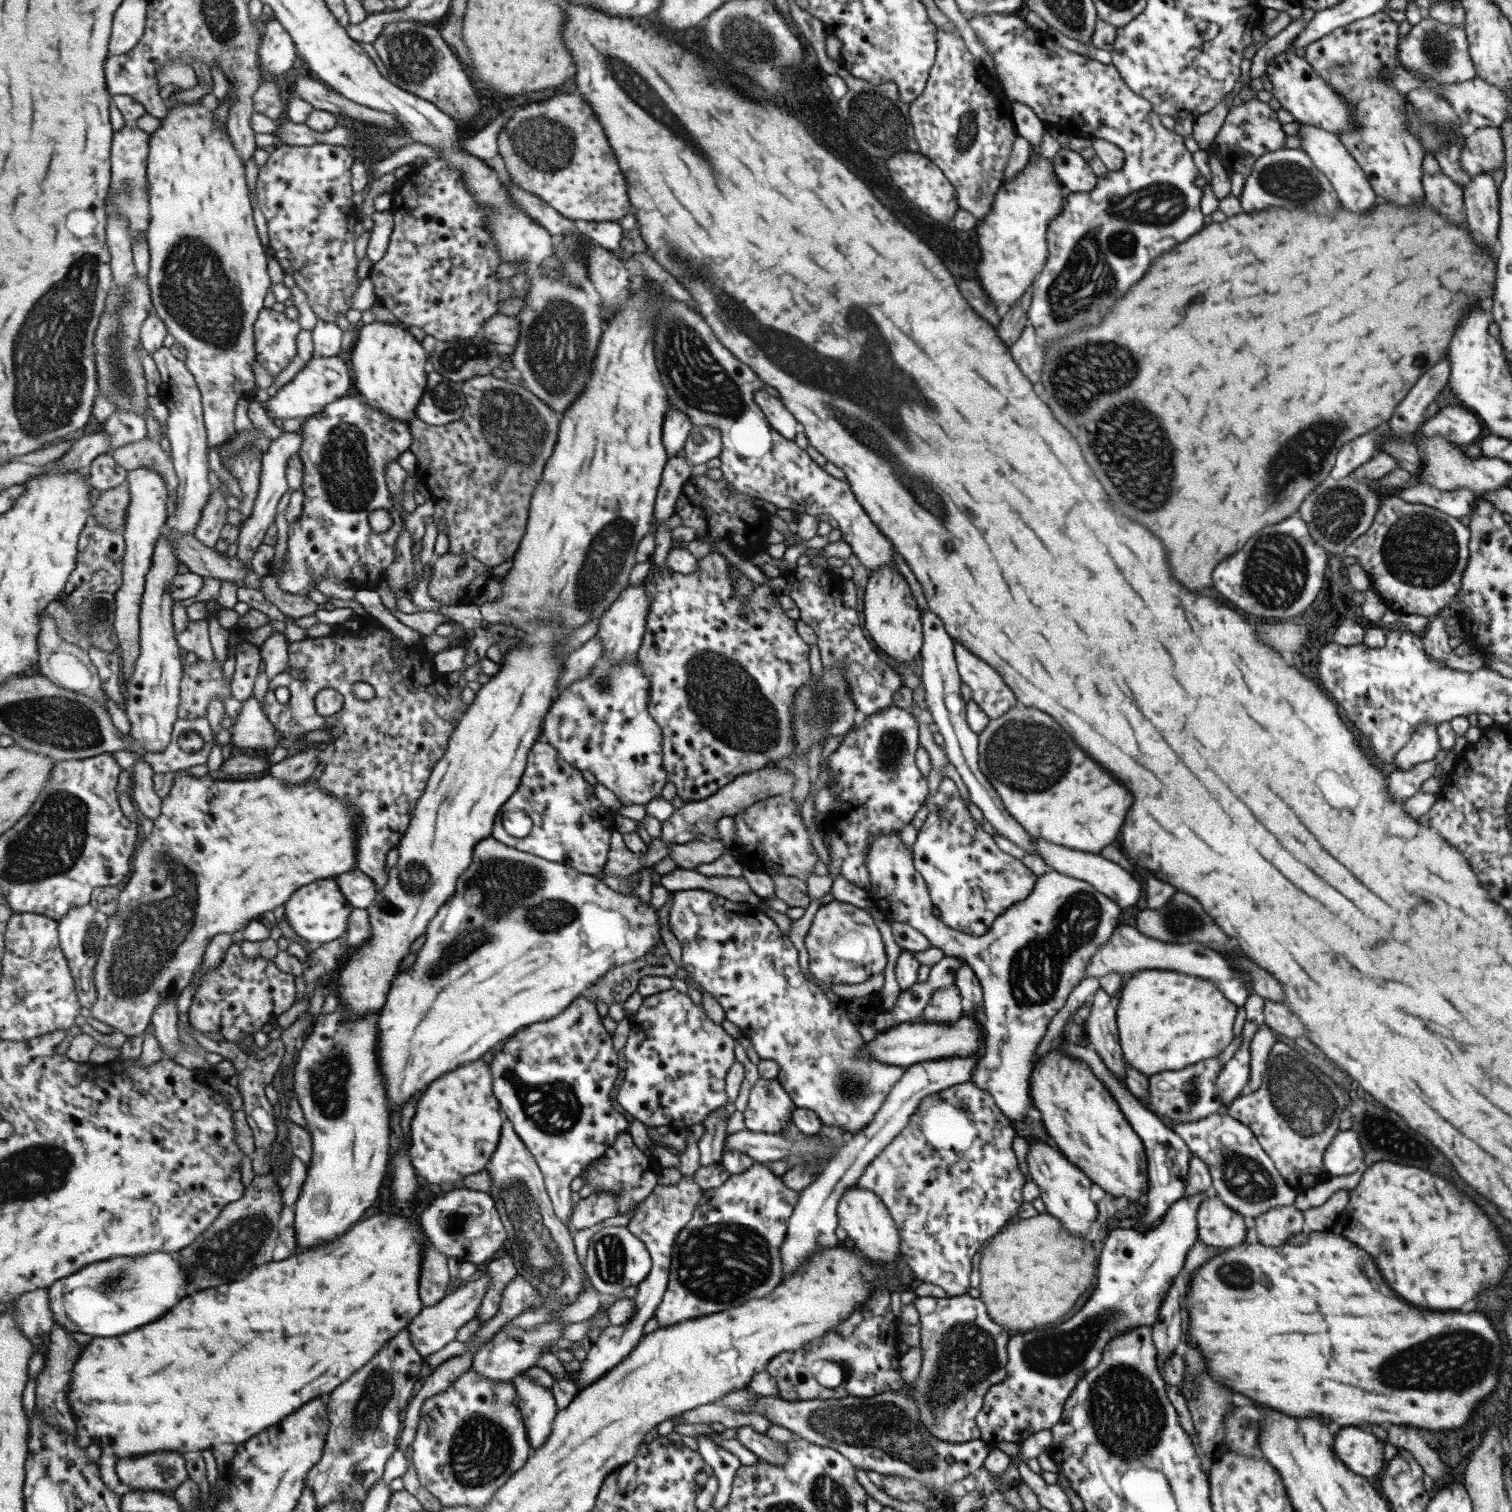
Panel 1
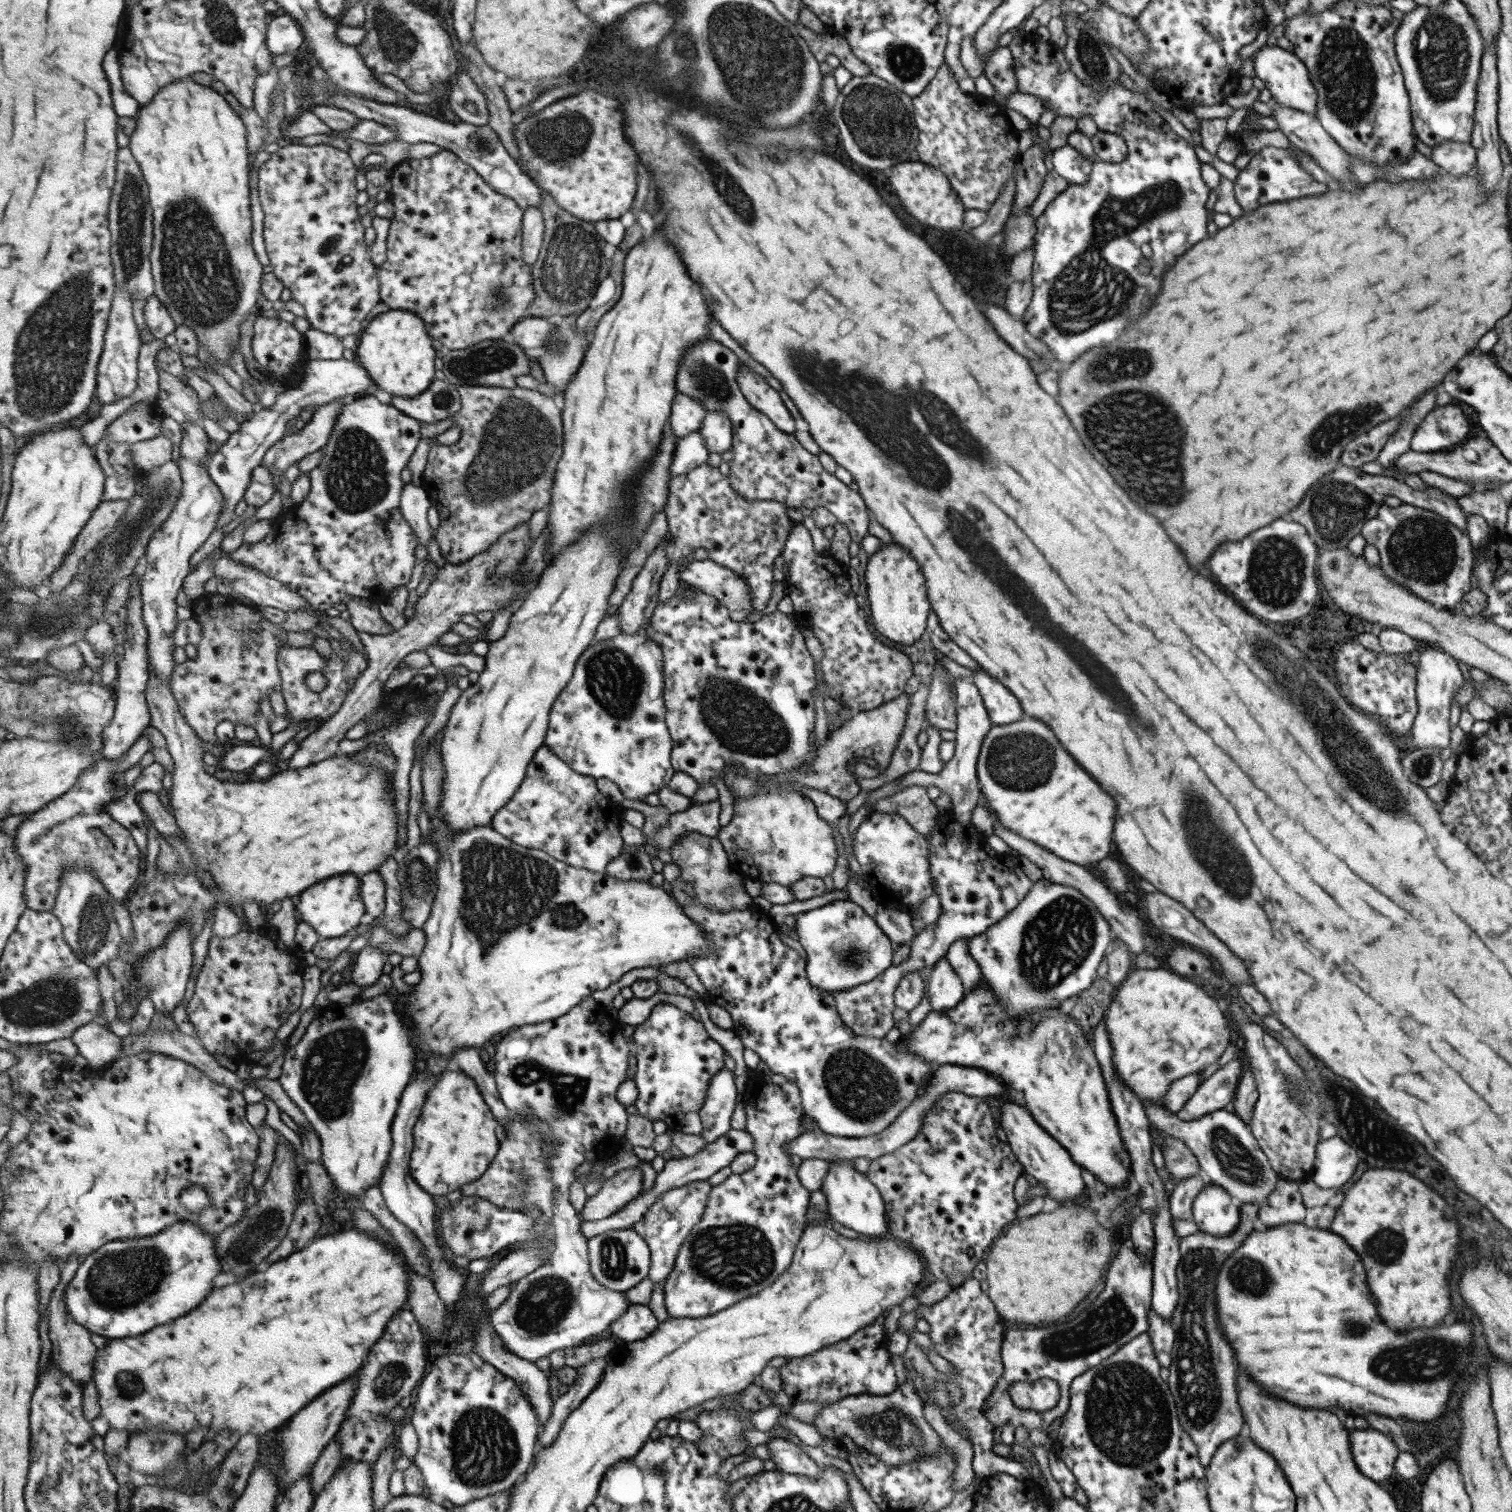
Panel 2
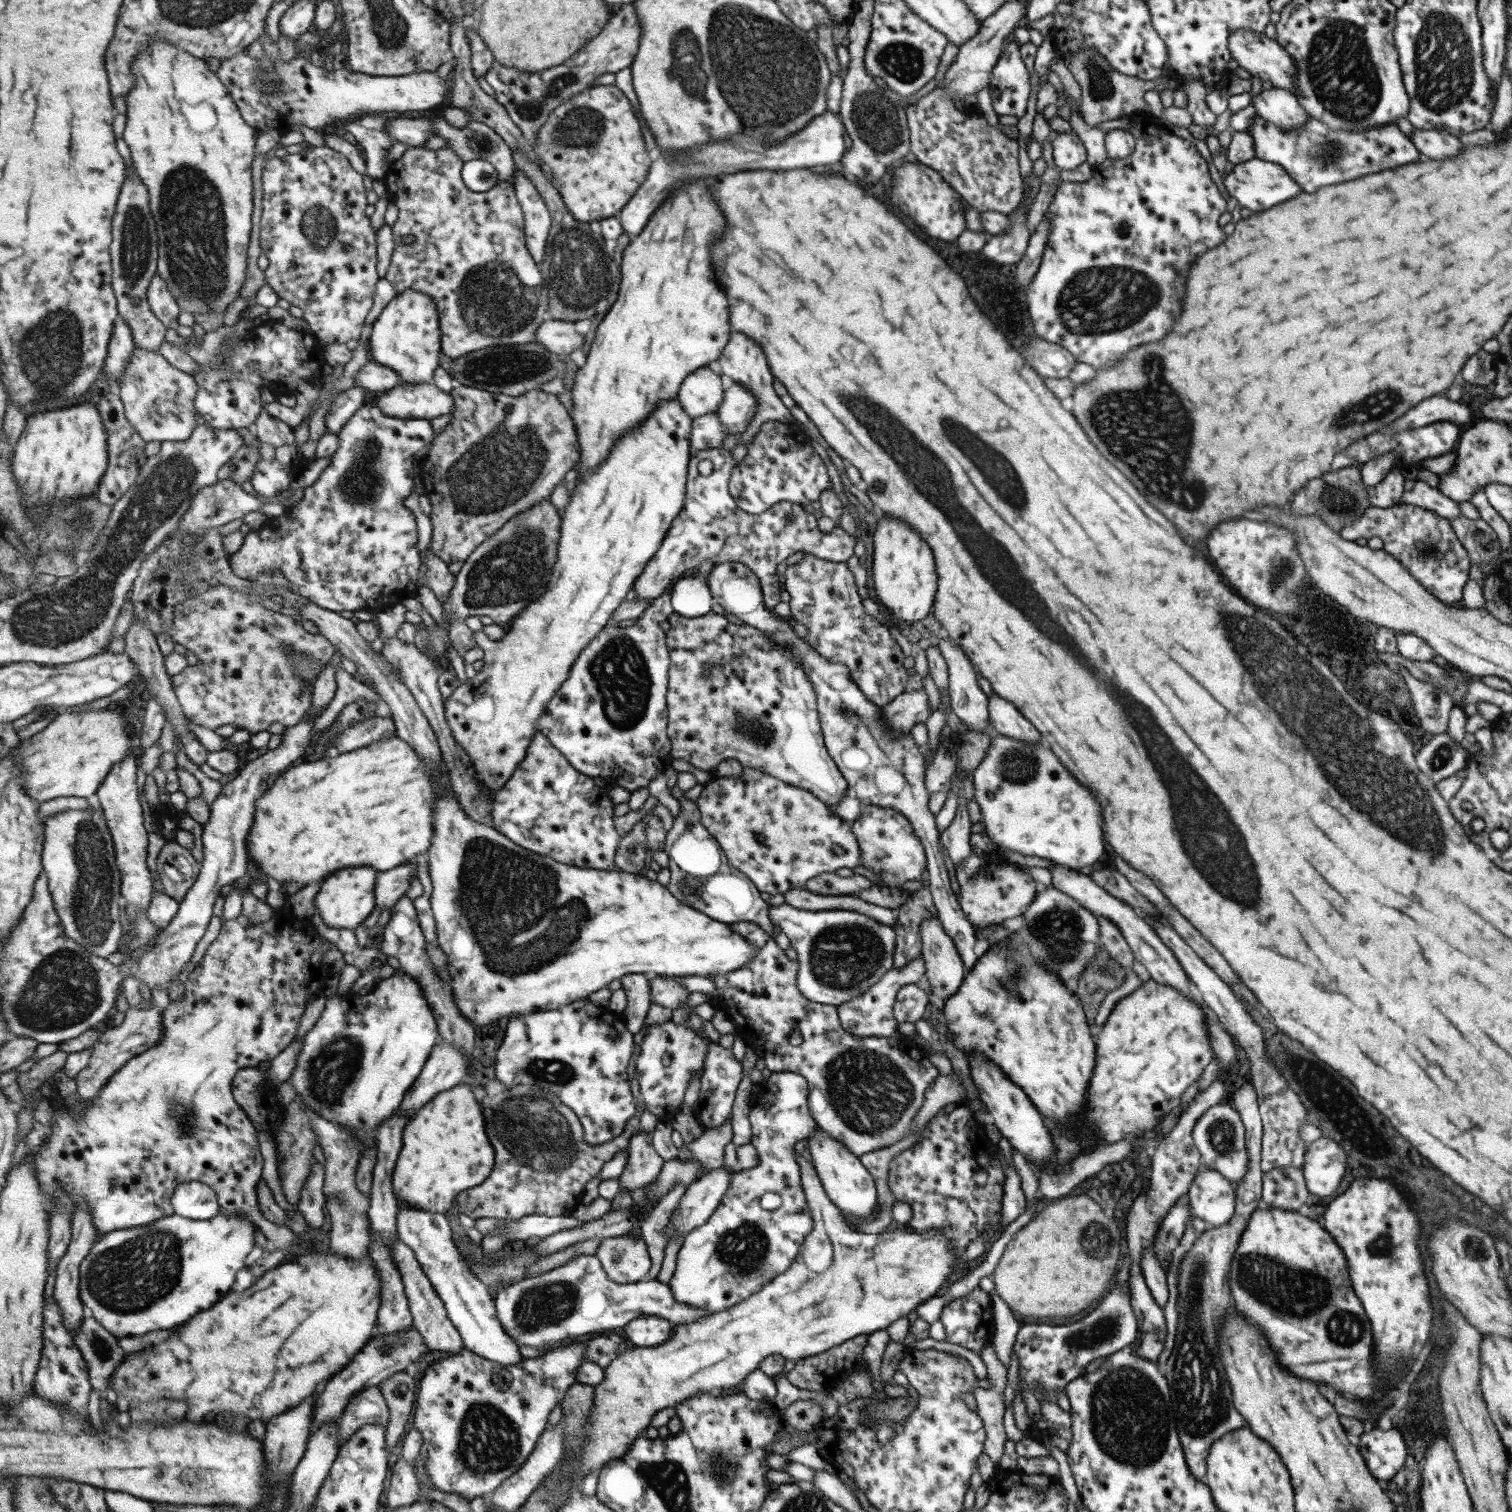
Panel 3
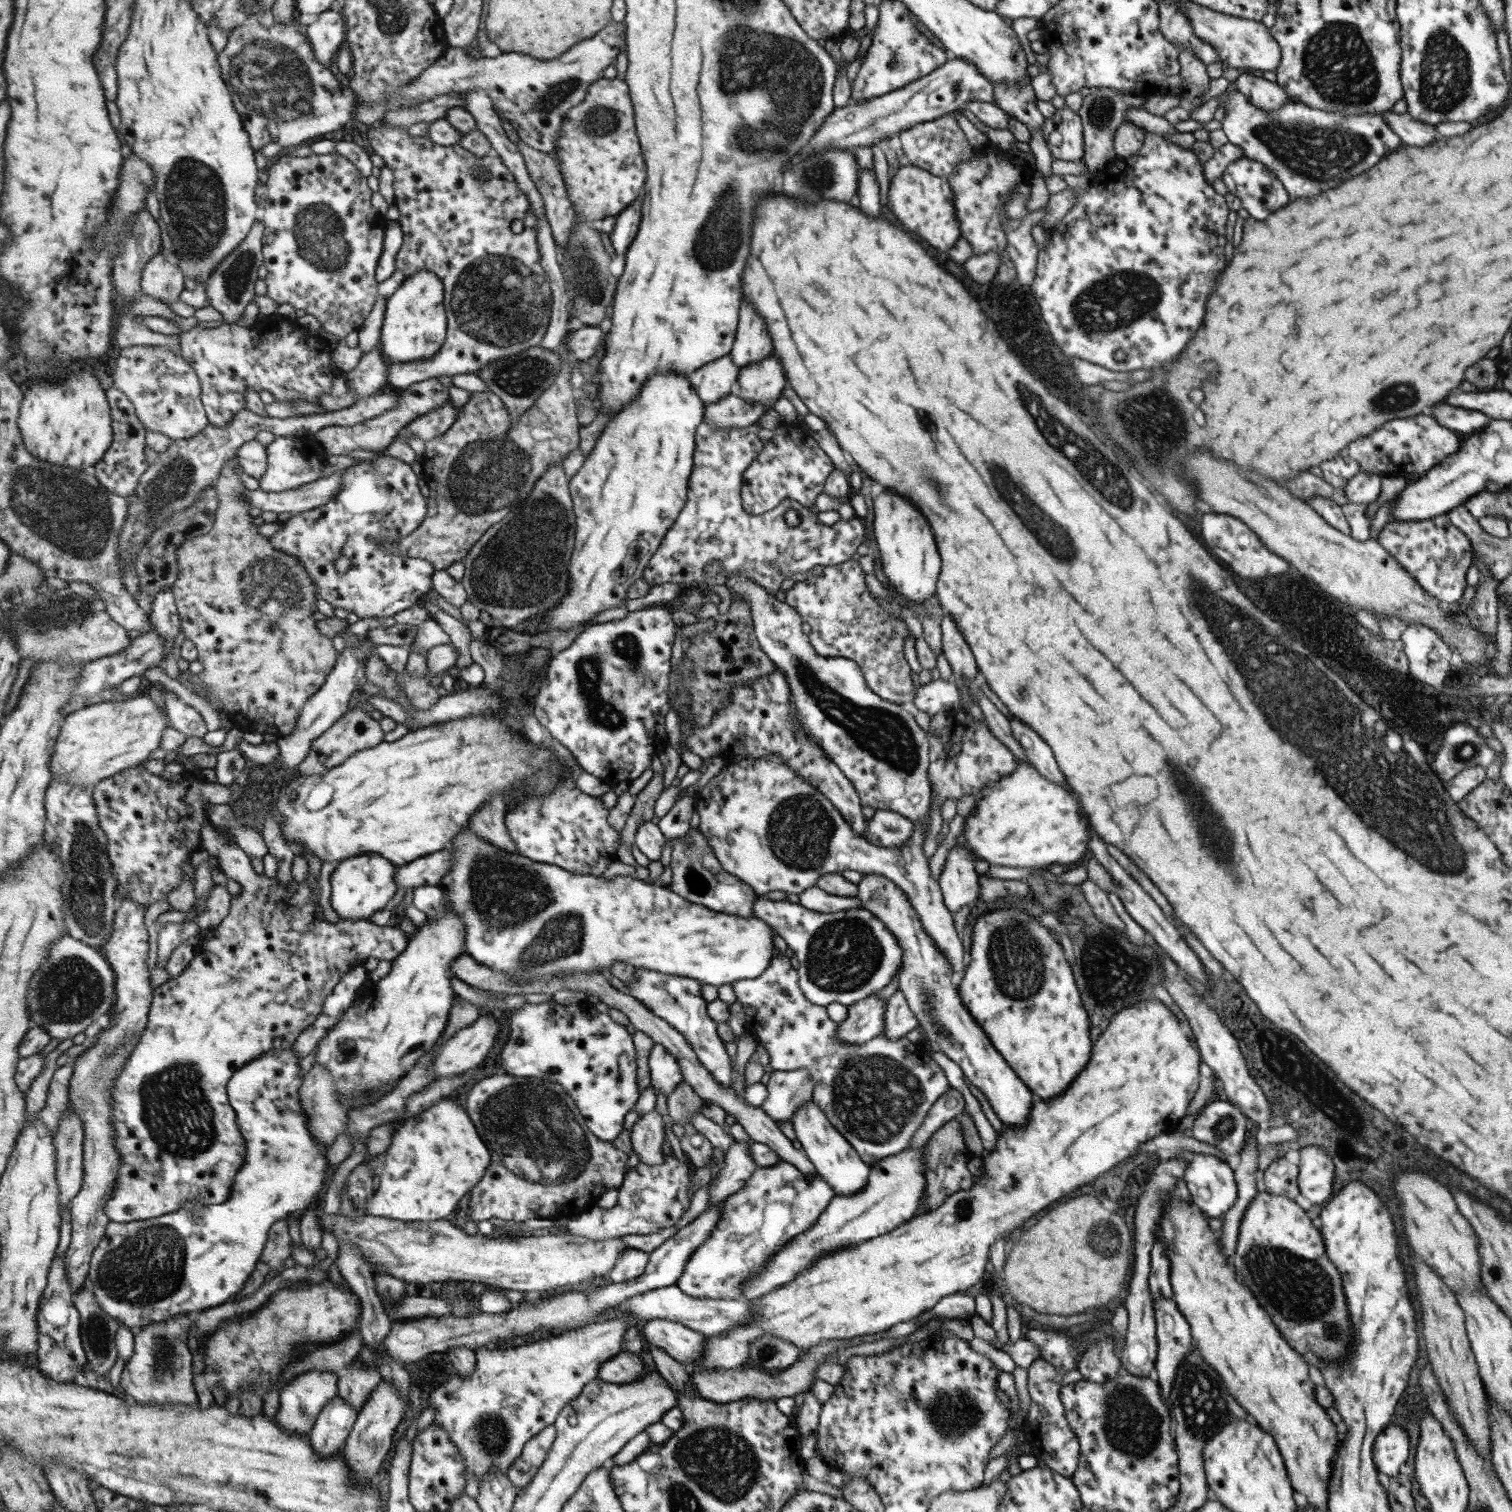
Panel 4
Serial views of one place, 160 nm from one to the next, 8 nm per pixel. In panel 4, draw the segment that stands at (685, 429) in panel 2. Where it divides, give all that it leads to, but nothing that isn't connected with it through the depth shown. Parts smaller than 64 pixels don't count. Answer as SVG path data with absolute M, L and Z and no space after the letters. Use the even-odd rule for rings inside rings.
M728 355L722 356L686 374L692 389L704 404L715 403L734 392L738 370Z

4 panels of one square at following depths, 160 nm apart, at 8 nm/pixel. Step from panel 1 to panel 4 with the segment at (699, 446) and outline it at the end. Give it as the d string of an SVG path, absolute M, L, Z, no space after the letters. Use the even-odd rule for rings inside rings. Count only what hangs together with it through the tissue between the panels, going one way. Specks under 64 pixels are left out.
M770 353L761 362L752 362L738 370L734 393L747 403L772 406L786 385L781 363Z

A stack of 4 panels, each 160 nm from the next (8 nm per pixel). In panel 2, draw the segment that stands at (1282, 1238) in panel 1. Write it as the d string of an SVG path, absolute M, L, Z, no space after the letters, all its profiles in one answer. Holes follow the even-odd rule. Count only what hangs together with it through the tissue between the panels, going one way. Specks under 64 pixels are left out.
M1291 1178L1278 1179L1277 1186L1258 1206L1258 1220L1266 1227L1286 1223L1303 1223L1306 1208L1298 1191L1299 1182Z

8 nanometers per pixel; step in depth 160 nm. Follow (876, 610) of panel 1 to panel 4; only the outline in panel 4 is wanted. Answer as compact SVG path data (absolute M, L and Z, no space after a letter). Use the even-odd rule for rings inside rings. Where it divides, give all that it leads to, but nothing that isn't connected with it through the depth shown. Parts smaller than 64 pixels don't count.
M883 490L873 499L873 538L879 550L881 570L897 596L921 603L934 594L940 556L926 518L900 494Z

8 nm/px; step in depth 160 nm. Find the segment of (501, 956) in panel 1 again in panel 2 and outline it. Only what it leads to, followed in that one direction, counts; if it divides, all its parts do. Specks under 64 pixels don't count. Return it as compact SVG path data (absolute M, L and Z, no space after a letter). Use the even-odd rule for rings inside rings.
M436 736L433 739L433 742L429 744L424 749L429 749L429 751L425 755L425 759L421 764L421 768L423 770L422 773L422 782L423 782L423 795L425 798L425 811L429 818L429 822L431 824L431 828L436 830L436 847L440 850L442 854L442 859L440 860L440 864L438 865L438 873L437 873L437 885L438 885L438 893L436 896L436 901L434 902L431 916L427 924L424 926L425 934L427 935L427 944L422 952L422 955L417 958L417 965L420 967L421 980L416 984L411 986L412 993L408 993L403 995L402 1010L404 1011L404 1016L409 1018L408 1020L408 1030L412 1032L412 1036L414 1036L414 1040L417 1040L416 1048L421 1052L421 1058L419 1058L419 1062L423 1063L429 1058L429 1054L434 1052L435 1054L441 1054L444 1058L451 1060L454 1058L454 1054L460 1050L460 1048L471 1048L474 1046L478 1048L480 1046L485 1046L489 1041L492 1040L493 1037L496 1037L498 1034L507 1033L511 1030L519 1029L521 1026L527 1025L536 1025L541 1022L552 1021L553 1019L565 1016L571 1009L575 1008L577 1005L580 1005L587 997L589 997L595 990L601 990L607 988L611 982L615 982L619 980L619 977L622 974L625 974L628 970L632 968L641 968L641 967L655 967L661 968L664 967L669 962L677 962L677 960L687 960L689 957L698 957L699 955L704 955L705 953L710 953L712 951L712 946L710 946L710 942L704 937L702 934L702 930L700 926L696 925L696 922L693 922L691 918L687 918L683 911L673 903L672 899L669 898L669 895L661 889L661 887L655 887L655 885L651 885L649 882L645 881L621 881L619 879L613 879L613 876L609 876L605 873L595 872L593 870L587 870L585 868L577 868L575 866L571 866L568 862L563 862L557 860L553 855L550 855L548 852L539 849L530 849L525 846L519 846L516 842L513 842L512 839L507 838L505 835L501 834L500 831L495 830L491 825L490 826L476 826L475 828L470 828L469 830L452 830L450 828L450 824L444 820L443 809L441 809L440 804L443 802L443 794L444 794L444 776L447 774L447 770L444 769L444 757L441 752L437 753L437 749L442 749L442 744L437 746L437 742L435 742Z

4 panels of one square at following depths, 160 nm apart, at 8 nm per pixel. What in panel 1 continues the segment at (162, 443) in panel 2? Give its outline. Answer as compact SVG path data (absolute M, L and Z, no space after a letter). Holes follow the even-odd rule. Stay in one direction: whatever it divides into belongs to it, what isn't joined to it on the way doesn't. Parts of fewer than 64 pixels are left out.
M148 436L139 442L132 442L127 446L117 448L113 452L114 459L128 471L137 470L141 467L153 467L167 483L169 494L177 491L180 478L174 462L169 459L167 452L161 448L159 439Z

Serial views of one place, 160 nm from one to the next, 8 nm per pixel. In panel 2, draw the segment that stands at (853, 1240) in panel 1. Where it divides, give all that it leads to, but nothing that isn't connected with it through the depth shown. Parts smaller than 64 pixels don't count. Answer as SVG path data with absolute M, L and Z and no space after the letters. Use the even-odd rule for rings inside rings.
M829 1161L828 1173L822 1180L820 1189L827 1203L829 1218L837 1221L842 1227L853 1230L862 1238L881 1238L886 1236L886 1224L883 1216L884 1202L879 1191L869 1179L855 1170L847 1161Z

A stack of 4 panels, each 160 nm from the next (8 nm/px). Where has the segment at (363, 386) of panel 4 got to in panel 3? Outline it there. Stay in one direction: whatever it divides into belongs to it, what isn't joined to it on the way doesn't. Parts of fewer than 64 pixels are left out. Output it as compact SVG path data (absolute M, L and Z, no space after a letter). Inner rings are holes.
M355 385L349 390L338 393L334 403L330 406L326 414L325 432L340 432L349 422L349 419L363 406L367 400L367 390L362 386Z

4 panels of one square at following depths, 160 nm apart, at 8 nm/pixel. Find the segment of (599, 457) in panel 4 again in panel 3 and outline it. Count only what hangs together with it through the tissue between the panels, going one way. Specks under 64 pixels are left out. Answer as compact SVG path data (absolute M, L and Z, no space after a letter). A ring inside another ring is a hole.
M677 398L669 399L669 401L657 402L658 405L649 417L639 421L636 426L630 428L624 433L615 445L612 446L612 452L607 460L602 461L601 466L592 474L584 476L577 481L572 497L570 497L569 505L566 506L563 522L561 527L561 540L559 548L559 558L553 569L553 578L548 584L548 589L541 598L537 598L537 602L533 602L531 606L525 608L524 612L513 620L512 624L506 628L506 635L500 640L489 640L487 634L482 630L475 632L475 641L479 643L479 647L484 651L483 670L477 672L474 678L469 678L465 683L459 685L453 694L445 701L446 717L453 731L455 741L465 749L470 756L473 768L476 770L476 778L488 792L498 792L511 780L511 777L520 768L520 764L528 756L529 746L532 745L533 738L539 732L539 722L544 712L548 709L549 703L553 697L559 692L561 685L568 681L569 675L572 674L573 666L576 665L577 659L583 650L589 647L593 639L601 633L601 630L608 626L612 614L624 602L624 597L632 588L637 577L647 566L647 562L654 556L656 550L661 545L665 531L669 528L673 518L677 516L679 509L683 506L685 498L686 470L689 459L691 457L689 446L689 433L691 430L691 421L688 414L681 408Z

